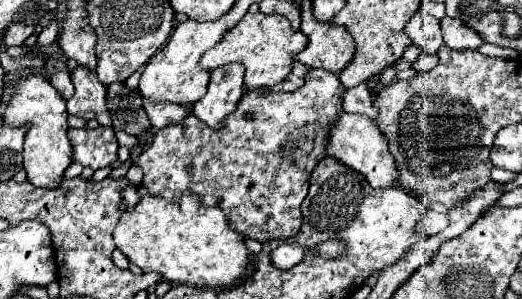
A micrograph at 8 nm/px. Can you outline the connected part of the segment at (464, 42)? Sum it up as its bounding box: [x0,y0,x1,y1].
[441,16,483,50]

